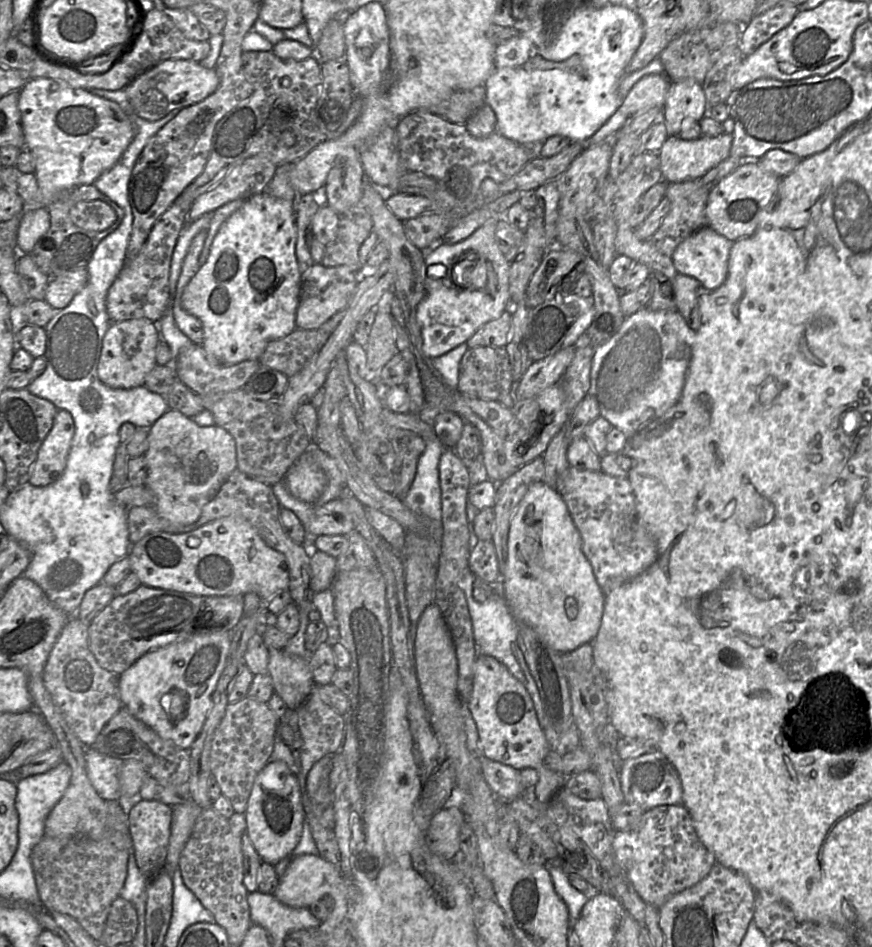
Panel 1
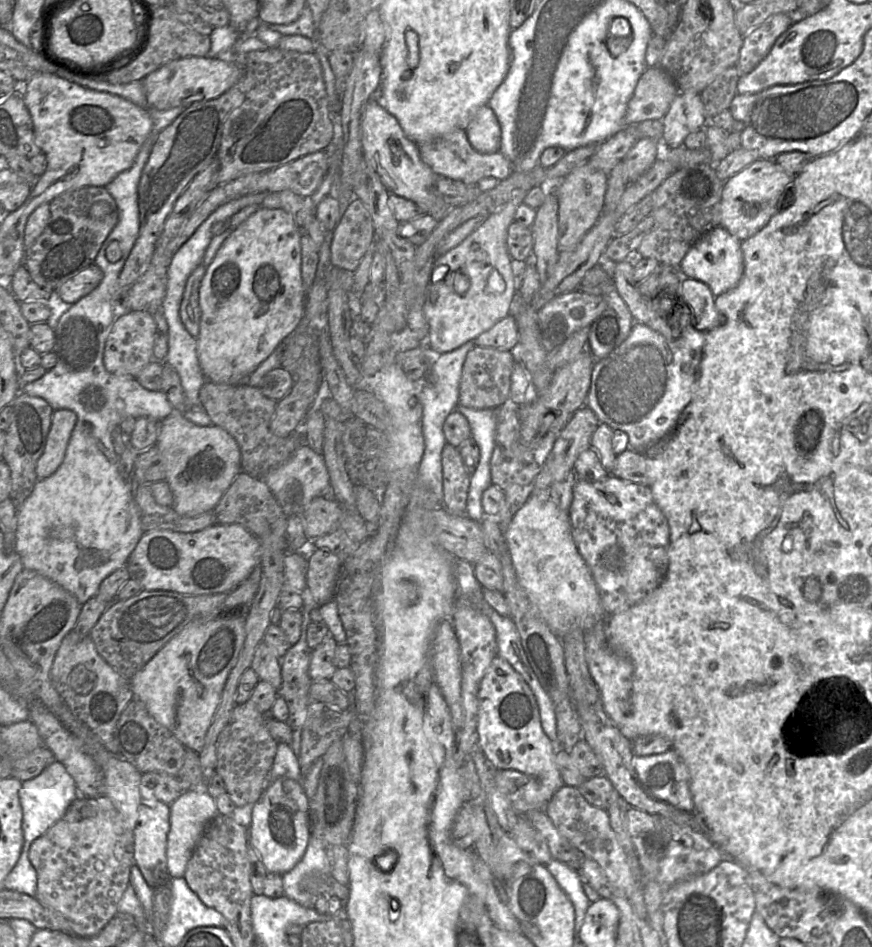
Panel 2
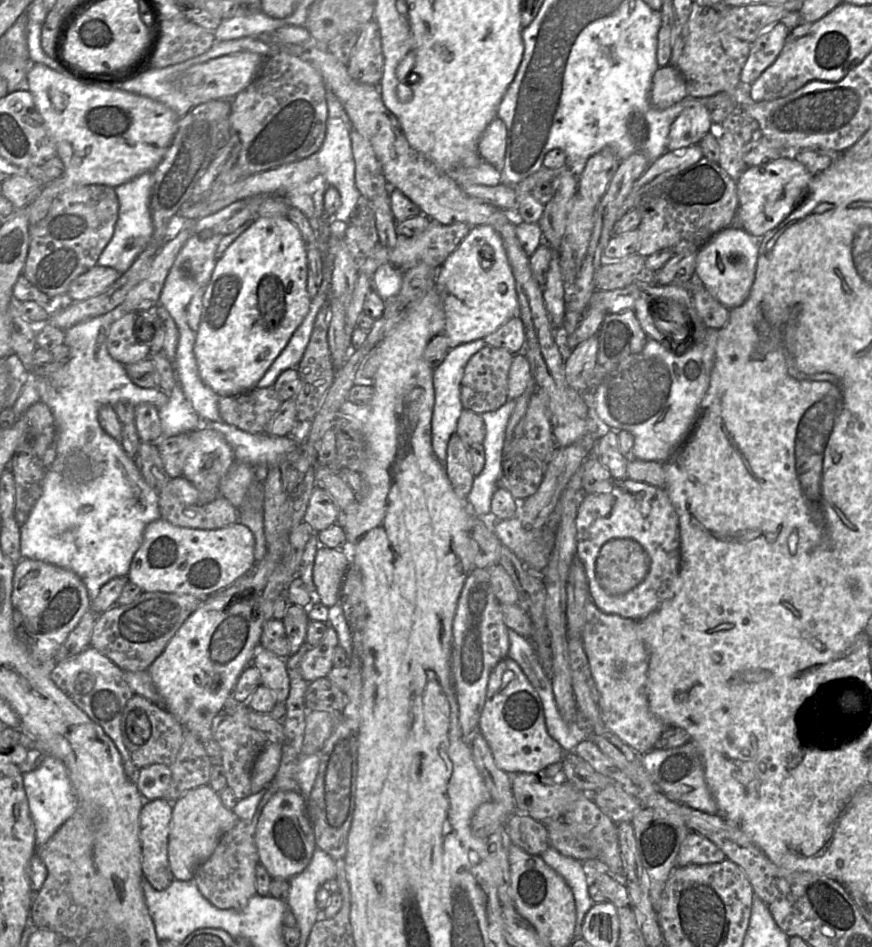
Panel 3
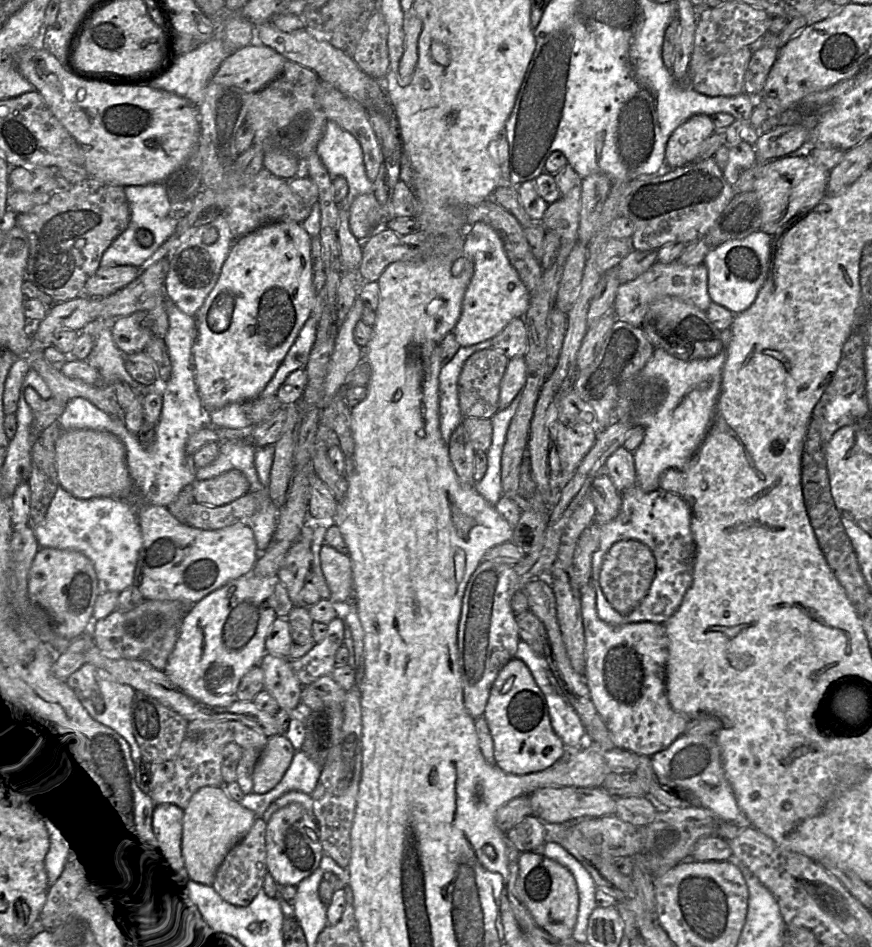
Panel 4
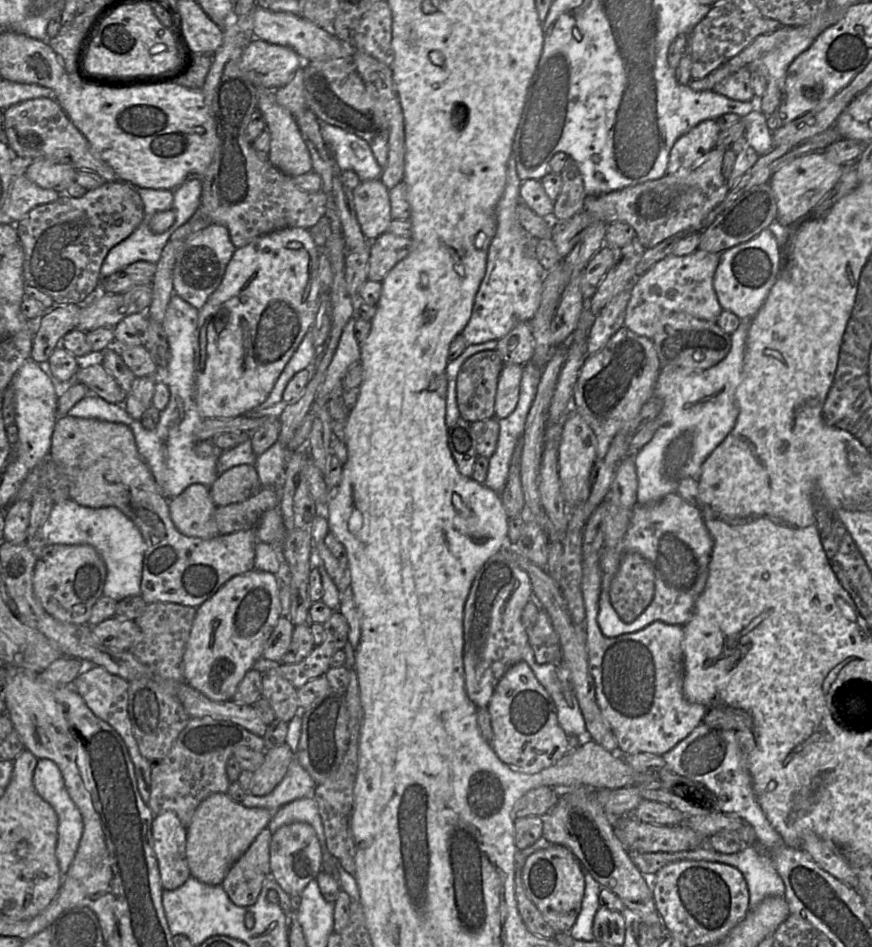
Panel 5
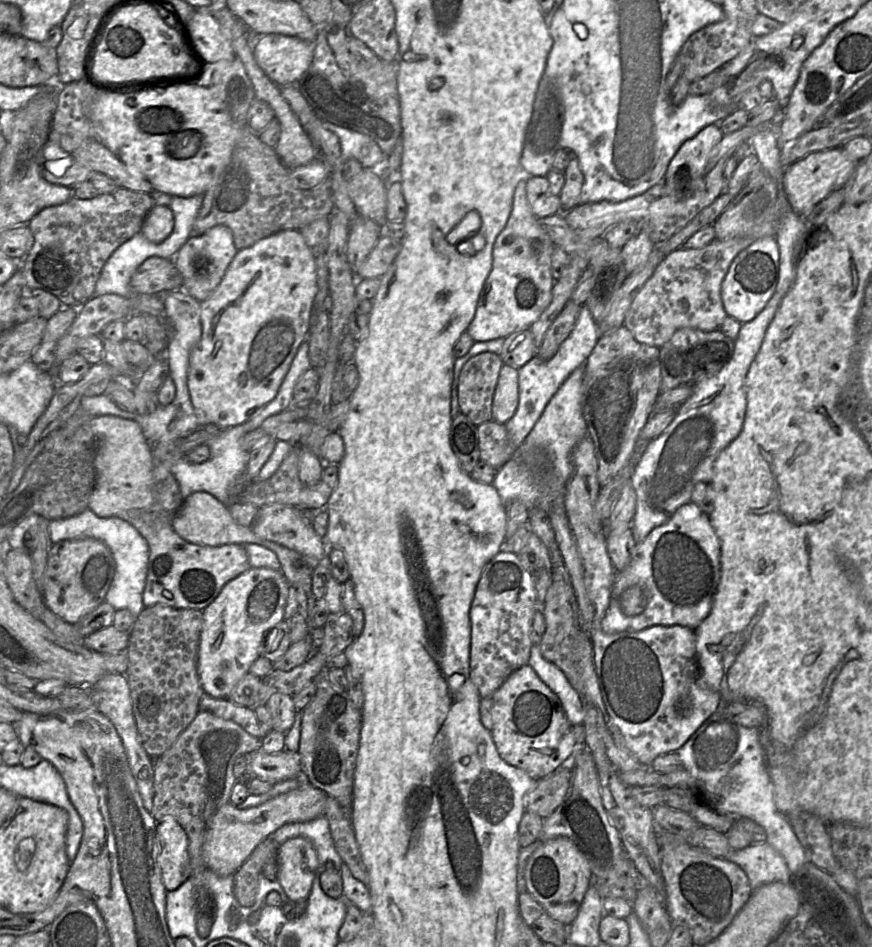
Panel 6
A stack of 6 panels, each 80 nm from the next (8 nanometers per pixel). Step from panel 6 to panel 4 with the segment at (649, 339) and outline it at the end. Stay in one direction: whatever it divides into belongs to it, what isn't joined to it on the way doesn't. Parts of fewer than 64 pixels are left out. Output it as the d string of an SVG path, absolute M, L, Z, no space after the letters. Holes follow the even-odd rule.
M677 261L672 263L656 262L648 271L633 281L621 284L618 287L613 311L618 319L632 326L642 328L649 306L656 300L672 296L683 299L703 312L709 308L712 299L708 292L708 271L704 264L685 266Z

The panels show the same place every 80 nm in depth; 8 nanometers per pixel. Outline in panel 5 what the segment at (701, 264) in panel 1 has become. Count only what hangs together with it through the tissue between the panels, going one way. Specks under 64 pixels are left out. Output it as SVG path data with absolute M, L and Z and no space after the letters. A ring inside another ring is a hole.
M768 228L752 239L723 251L713 279L720 306L742 321L751 320L767 298L776 281L778 270L779 246Z

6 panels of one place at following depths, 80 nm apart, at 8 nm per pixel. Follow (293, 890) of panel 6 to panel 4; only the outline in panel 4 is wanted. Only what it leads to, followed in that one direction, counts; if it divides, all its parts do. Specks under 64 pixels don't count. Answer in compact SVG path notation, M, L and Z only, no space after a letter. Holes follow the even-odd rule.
M298 803L288 804L271 815L265 841L268 872L279 886L296 887L319 867L325 854L314 816Z

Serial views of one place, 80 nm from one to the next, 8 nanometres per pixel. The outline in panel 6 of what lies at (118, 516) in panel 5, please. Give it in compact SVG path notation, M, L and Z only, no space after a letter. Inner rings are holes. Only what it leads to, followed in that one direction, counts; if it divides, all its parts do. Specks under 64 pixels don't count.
M89 509L75 516L49 521L49 536L53 544L63 540L94 538L108 546L116 562L116 572L105 596L105 601L111 604L115 610L129 610L136 620L144 609L142 594L149 558L148 543L137 529L123 519L100 517Z

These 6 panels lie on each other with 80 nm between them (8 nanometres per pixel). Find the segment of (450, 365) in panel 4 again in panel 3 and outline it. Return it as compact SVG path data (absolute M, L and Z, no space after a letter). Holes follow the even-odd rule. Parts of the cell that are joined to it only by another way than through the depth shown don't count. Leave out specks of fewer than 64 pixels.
M483 339L474 340L450 349L443 362L433 369L433 387L435 402L431 419L432 448L436 458L445 467L447 445L451 435L455 432L457 421L463 410L460 399L460 384L464 367L473 354L488 346Z

